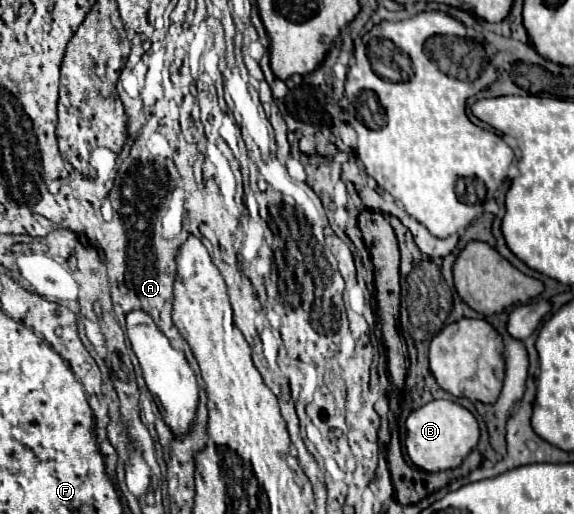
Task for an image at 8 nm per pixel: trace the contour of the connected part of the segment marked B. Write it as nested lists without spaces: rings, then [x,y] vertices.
[[[434,399],[412,411],[406,419],[406,449],[414,465],[424,471],[446,471],[458,467],[466,455],[476,449],[480,427],[476,417],[462,405],[448,399]]]

